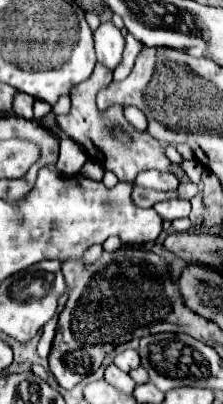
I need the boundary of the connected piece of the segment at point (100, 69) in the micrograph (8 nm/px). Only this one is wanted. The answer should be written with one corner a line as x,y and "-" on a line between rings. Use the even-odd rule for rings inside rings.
97,64
95,70
93,70
93,74
89,76
89,80
77,84
77,86
71,90
71,112
69,112
67,116
57,116
59,126
61,126
75,142
79,142
79,144
85,148
85,152
89,154
89,158
97,160
105,170
111,170
113,174
117,174
117,178
119,178
121,182
131,182
131,180
135,180
135,176
137,176
139,172
143,172
143,170
153,170
153,168
155,168
155,170
167,170
167,172
173,172
173,174
179,178
177,196
183,198
183,200
191,200
191,198
199,192
199,188
187,178
187,174
183,172
181,166
173,164
173,162
165,156
165,144
163,144
163,142
159,142
157,138
153,138
153,136
147,134
147,132
139,132
139,130
135,130
133,126
129,126
129,122
127,122
125,116
123,116
123,106
111,106
107,112
99,112
99,110
97,110
97,106
95,106
95,96
97,96
97,92
99,92
101,88
105,88
105,86
111,82
111,76
113,76
111,70
107,70
105,66
-
111,122
121,124
125,130
129,130
129,134
133,136
131,146
125,146
125,144
121,144
121,142
115,142
115,140
103,130
103,128
105,128
107,124
111,124

